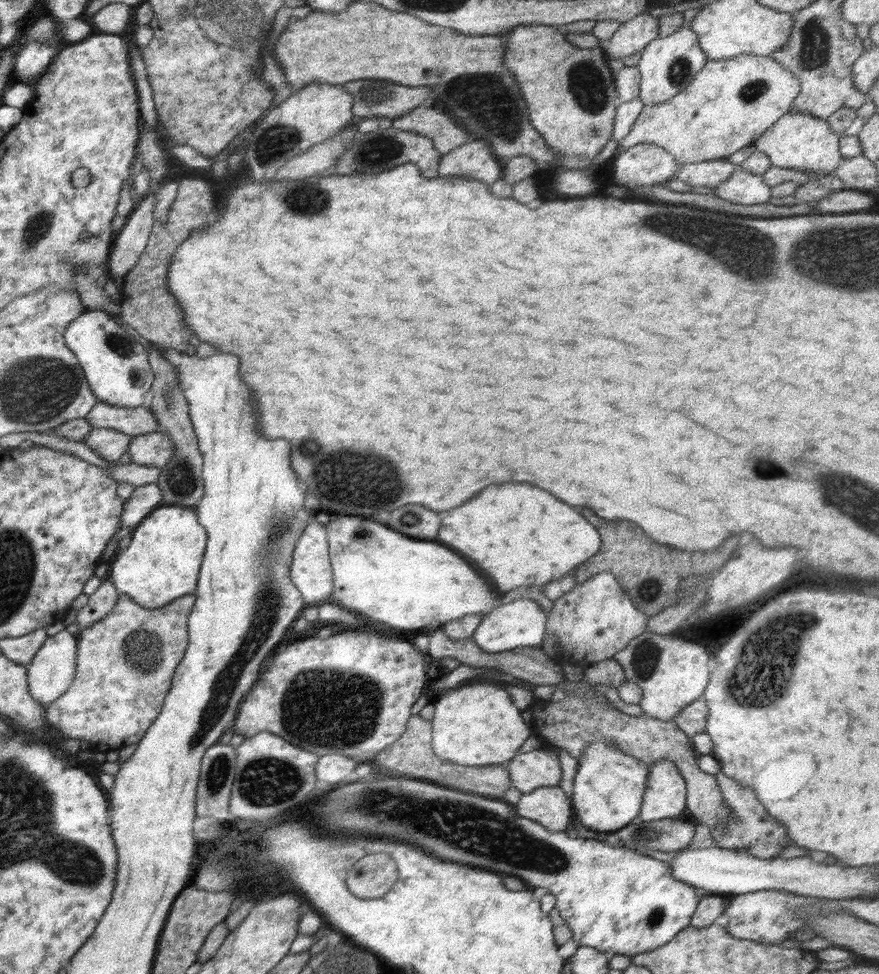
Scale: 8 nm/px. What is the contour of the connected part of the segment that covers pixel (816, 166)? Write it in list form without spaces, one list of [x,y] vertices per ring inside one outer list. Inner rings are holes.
[[[790,109],[764,134],[761,134],[754,145],[756,151],[767,154],[773,166],[832,176],[834,170],[842,162],[839,152],[839,137],[839,134],[831,131],[828,121]]]

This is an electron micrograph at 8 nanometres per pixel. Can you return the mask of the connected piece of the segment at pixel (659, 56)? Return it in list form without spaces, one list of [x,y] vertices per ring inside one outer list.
[[[685,23],[675,31],[666,38],[656,38],[642,49],[642,55],[637,65],[641,75],[638,98],[644,105],[663,103],[672,98],[686,88],[706,64],[708,58],[698,44],[698,38],[692,32],[690,23]]]

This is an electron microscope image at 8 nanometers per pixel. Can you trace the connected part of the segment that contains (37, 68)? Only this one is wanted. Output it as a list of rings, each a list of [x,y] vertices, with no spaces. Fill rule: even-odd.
[[[25,37],[22,44],[16,49],[14,59],[14,71],[16,80],[31,86],[31,82],[42,76],[48,70],[49,64],[54,59],[54,47],[42,42],[26,42]]]

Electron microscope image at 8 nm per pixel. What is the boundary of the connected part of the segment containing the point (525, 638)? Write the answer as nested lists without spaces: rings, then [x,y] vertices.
[[[519,598],[510,602],[503,602],[485,614],[478,629],[474,631],[473,641],[486,652],[502,652],[519,646],[540,646],[546,638],[547,614],[532,599]]]

